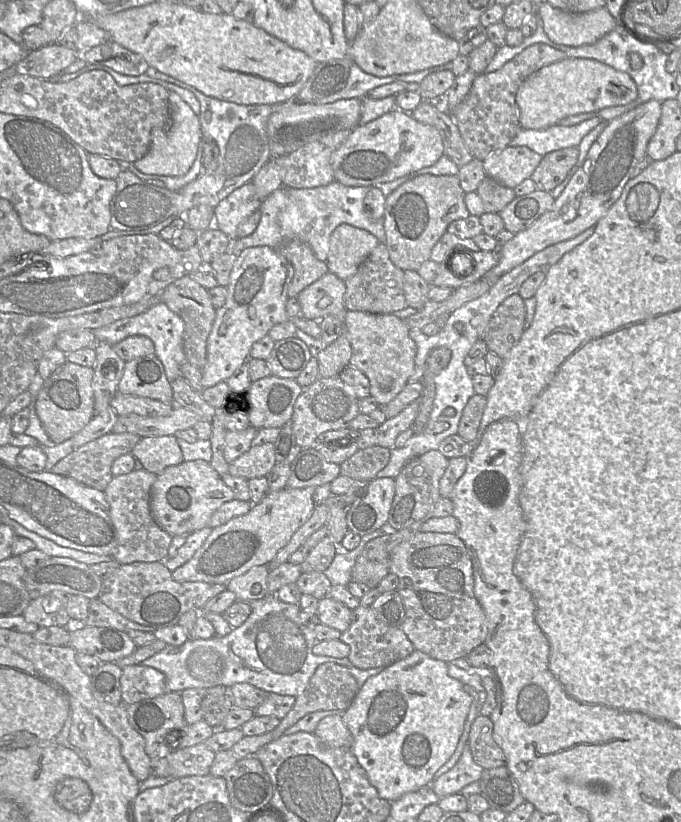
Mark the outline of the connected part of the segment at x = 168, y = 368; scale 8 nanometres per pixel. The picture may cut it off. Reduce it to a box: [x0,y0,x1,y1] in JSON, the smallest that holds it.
[93,301,186,383]

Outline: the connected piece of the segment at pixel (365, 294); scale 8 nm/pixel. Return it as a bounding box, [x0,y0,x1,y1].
[344,242,407,313]

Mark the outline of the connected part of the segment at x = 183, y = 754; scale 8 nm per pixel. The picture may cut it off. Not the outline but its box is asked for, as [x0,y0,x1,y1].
[168,743,215,778]

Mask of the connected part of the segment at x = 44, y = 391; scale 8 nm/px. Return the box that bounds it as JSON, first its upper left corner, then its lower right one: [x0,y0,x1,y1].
[35,361,94,444]

